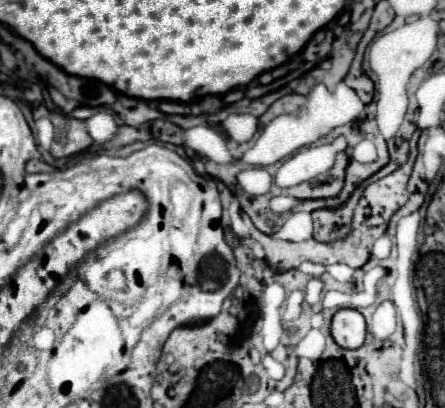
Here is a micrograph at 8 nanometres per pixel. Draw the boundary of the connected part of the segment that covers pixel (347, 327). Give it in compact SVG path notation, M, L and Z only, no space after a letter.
M343 308L333 316L331 336L341 348L359 348L365 340L365 318L353 308Z

